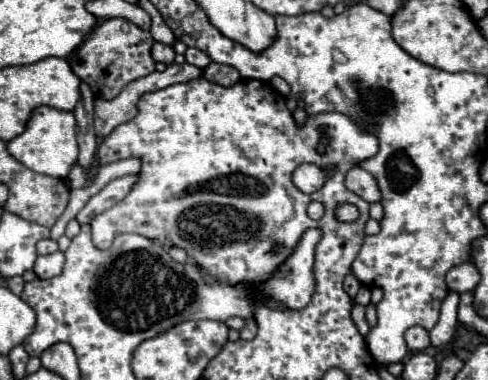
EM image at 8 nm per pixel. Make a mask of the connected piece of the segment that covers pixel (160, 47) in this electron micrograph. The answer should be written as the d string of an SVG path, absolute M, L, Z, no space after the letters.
M155 43L155 45L153 45L153 59L169 65L169 63L173 63L173 59L175 59L175 51L173 51L171 45Z

